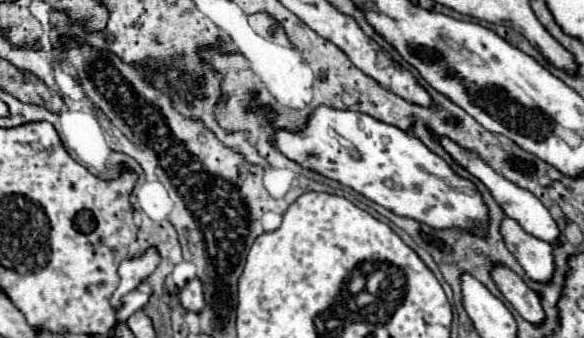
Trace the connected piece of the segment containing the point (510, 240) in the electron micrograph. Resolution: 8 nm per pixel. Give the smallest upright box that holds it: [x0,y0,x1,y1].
[501,216,553,282]

